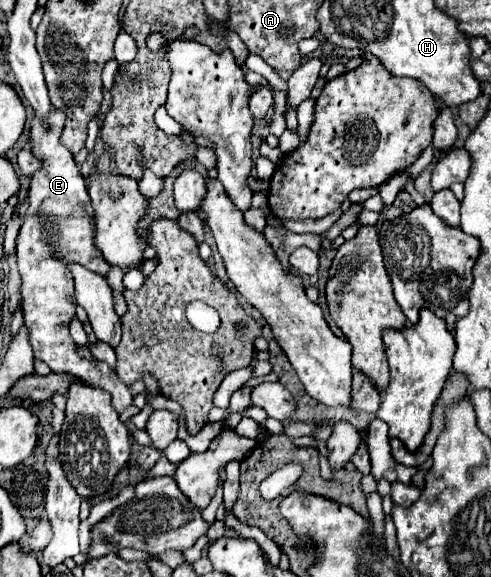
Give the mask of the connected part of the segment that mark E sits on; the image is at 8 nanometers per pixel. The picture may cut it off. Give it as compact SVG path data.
M52 108L48 122L50 128L44 128L40 120L32 120L30 144L32 152L36 152L36 156L42 160L42 168L32 176L28 192L30 204L16 238L18 272L22 278L24 298L22 314L28 328L28 340L34 348L36 360L46 362L54 372L72 372L72 376L80 376L92 388L94 384L100 384L102 390L112 394L114 406L118 408L118 412L122 412L134 402L130 388L106 362L100 362L96 358L82 358L76 352L76 342L70 336L70 322L76 316L76 310L70 310L70 298L74 300L74 308L78 306L78 302L74 298L74 276L68 266L76 262L100 276L108 276L110 264L104 260L102 252L94 244L94 210L86 190L86 180L80 174L72 152L68 152L68 148L60 144L64 112Z

